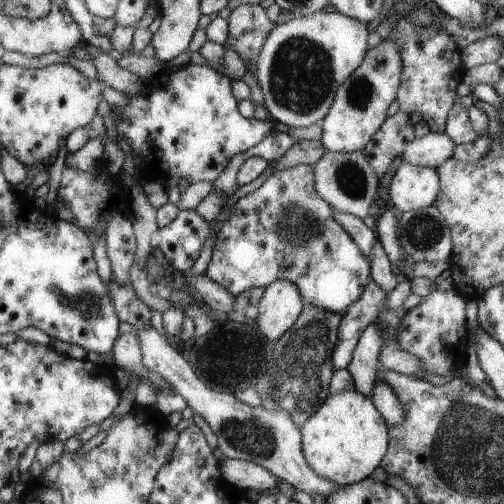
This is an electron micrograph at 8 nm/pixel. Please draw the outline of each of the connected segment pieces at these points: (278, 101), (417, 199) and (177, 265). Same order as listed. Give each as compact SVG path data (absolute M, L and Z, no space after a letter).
M315 11L301 18L290 17L284 24L275 24L267 34L256 62L255 80L262 90L263 106L279 126L308 127L321 120L334 102L339 85L361 64L367 52L367 30L361 21L347 15Z
M397 163L389 184L389 200L395 208L414 211L429 207L438 196L438 171L409 163Z
M181 209L169 224L158 228L157 247L175 270L186 272L195 262L208 228L194 209Z

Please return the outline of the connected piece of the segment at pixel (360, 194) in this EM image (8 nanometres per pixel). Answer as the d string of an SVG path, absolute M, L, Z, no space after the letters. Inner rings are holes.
M325 151L323 156L313 164L314 187L319 198L322 198L333 209L339 209L362 219L367 215L367 208L377 195L379 177L369 166L368 158L362 151L338 153Z

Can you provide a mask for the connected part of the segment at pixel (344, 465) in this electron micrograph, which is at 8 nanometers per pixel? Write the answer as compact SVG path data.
M355 390L330 394L299 428L302 453L309 468L339 487L369 477L386 454L388 432L383 419L371 399Z

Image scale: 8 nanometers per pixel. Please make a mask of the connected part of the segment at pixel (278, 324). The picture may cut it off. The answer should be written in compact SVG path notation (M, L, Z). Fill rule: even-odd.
M279 279L264 288L256 307L257 317L253 322L259 332L273 342L298 320L304 304L298 286Z

